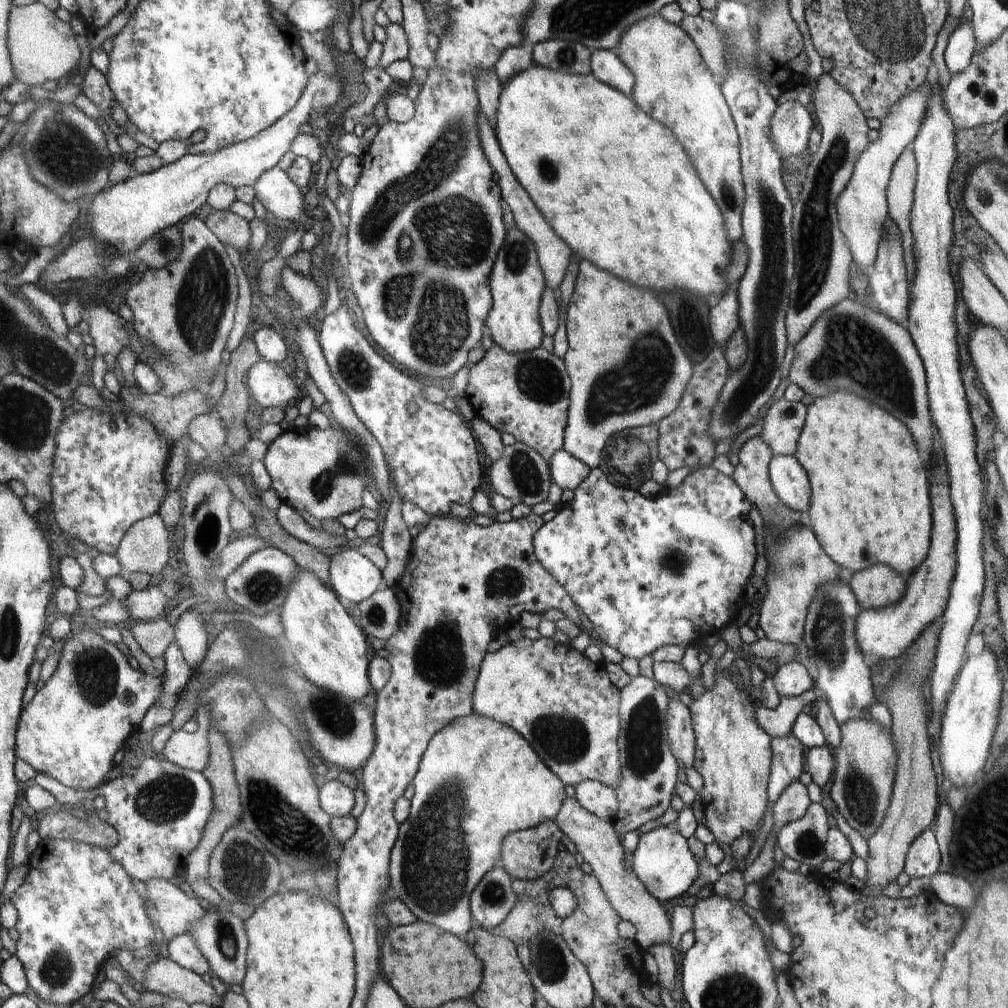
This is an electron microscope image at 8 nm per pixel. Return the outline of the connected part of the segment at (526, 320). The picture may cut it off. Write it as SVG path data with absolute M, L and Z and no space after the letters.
M518 226L508 230L507 239L499 251L491 274L490 288L494 296L494 306L486 326L493 342L509 353L542 347L542 338L546 332L542 332L540 318L545 291L548 290L546 274L539 262L535 242Z

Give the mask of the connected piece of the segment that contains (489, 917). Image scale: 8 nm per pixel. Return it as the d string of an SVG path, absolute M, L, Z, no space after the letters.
M501 865L484 874L470 896L474 923L492 930L510 916L512 904L518 901L516 896L512 898L511 883L510 875Z

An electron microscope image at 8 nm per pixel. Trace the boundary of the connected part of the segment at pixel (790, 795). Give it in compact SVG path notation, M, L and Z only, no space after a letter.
M798 780L792 781L791 785L783 791L779 801L772 806L774 811L773 832L775 830L778 834L786 824L802 818L811 804L807 786Z

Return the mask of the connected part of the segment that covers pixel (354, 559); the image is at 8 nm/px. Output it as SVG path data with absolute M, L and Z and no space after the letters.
M351 549L334 554L328 577L331 590L354 606L372 597L383 582L381 571L368 558Z

